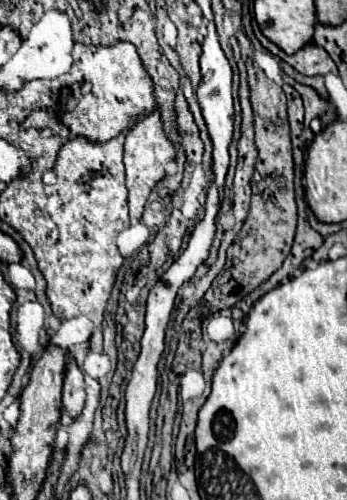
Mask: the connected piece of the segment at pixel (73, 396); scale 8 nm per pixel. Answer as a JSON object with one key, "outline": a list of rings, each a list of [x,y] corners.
{"outline":[[[68,360],[66,364],[66,376],[64,376],[64,390],[62,390],[62,406],[66,408],[70,418],[78,418],[84,402],[86,402],[86,384],[82,378],[82,372],[78,370],[78,366]]]}

